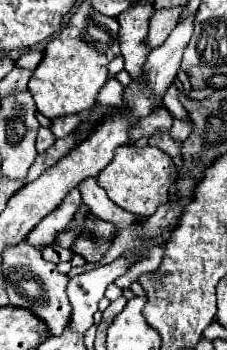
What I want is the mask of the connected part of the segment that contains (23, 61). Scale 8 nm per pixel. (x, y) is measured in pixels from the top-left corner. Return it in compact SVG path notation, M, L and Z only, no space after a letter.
M26 52L16 60L16 68L32 72L40 64L40 58L42 58L42 52Z

